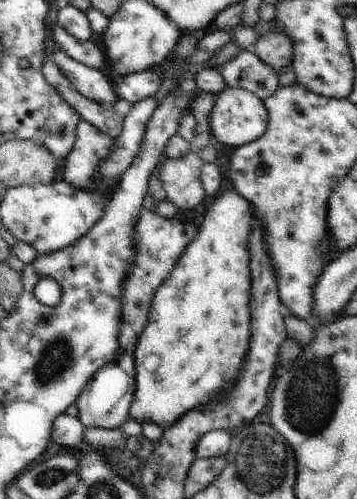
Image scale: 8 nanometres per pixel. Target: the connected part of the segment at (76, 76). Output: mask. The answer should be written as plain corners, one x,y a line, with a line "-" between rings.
55,48
51,53
52,61
60,67
62,75
74,85
77,91
86,97
96,101
98,104
111,108
113,103
118,101
116,93
108,79
101,71
91,69
82,63
66,55
66,51

